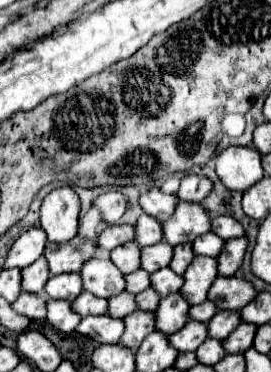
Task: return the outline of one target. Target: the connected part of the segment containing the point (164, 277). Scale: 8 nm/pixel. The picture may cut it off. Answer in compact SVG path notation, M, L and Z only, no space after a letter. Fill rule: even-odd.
M165 267L165 269L159 269L157 273L151 273L151 287L157 293L161 293L161 297L179 291L183 283L185 283L183 275L177 275L171 267Z

